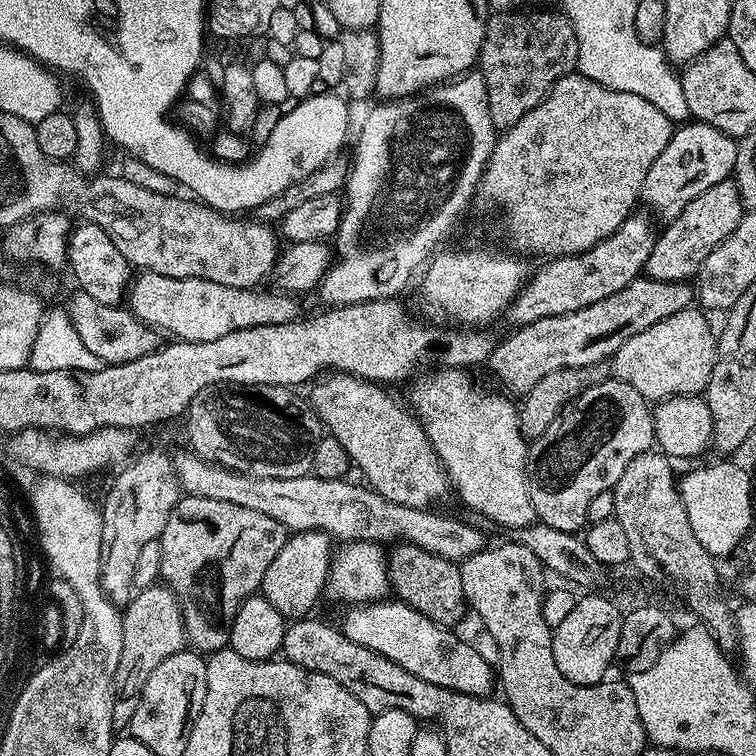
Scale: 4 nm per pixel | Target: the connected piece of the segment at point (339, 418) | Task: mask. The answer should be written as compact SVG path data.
M335 370L321 375L308 390L307 403L327 435L342 442L353 465L360 467L363 479L383 500L428 510L450 492L448 474L430 446L424 428L405 405L404 409L388 393L391 391L382 390L379 383Z

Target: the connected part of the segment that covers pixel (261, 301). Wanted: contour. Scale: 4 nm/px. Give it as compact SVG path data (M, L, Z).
M141 271L127 289L126 304L143 324L149 324L157 333L190 342L214 342L214 338L222 338L222 334L234 330L288 324L301 313L295 295L275 290L260 291L218 286L218 282L206 282L202 278L166 278L166 274Z

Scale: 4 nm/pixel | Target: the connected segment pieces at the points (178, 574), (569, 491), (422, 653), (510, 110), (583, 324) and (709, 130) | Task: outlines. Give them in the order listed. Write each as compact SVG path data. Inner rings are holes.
M181 495L180 501L174 506L174 510L170 510L170 518L166 518L166 530L162 530L160 535L159 541L162 546L162 570L160 575L163 583L178 598L180 609L182 610L182 618L184 619L184 629L188 635L187 643L195 651L201 654L211 654L217 652L219 648L228 647L230 630L234 626L234 618L238 614L242 602L246 602L250 596L257 595L262 578L266 574L266 569L269 568L270 562L274 562L275 556L278 555L278 550L282 550L285 539L286 529L284 525L274 522L274 518L269 518L267 514L258 514L258 510L246 510L246 506L234 506L234 502L218 502L218 498Z
M615 378L606 379L598 386L590 386L585 392L579 392L556 415L554 422L550 422L546 434L531 441L528 449L528 489L537 521L554 526L554 530L579 533L588 524L586 509L590 507L590 501L598 494L615 488L618 478L622 478L622 470L626 470L635 456L653 451L656 431L652 414L649 401L638 394L634 386L626 386L626 382Z
M385 598L371 604L357 604L349 607L344 616L342 630L350 642L358 642L358 646L366 646L386 658L390 662L398 662L402 670L410 670L410 674L418 674L426 682L434 682L434 686L449 688L471 696L491 697L494 688L494 668L478 654L475 643L459 640L451 628L443 628L438 622L430 622L426 614L418 614L409 604L403 604L395 598Z
M493 11L484 24L478 70L486 82L490 118L498 130L514 126L547 96L563 76L576 68L578 38L563 11Z
M641 274L630 286L622 286L610 298L594 302L582 310L567 312L561 316L538 318L529 324L521 324L488 355L486 368L496 375L496 380L505 393L523 398L546 374L564 368L581 368L591 364L603 364L634 334L650 330L654 322L678 314L678 310L693 307L694 288L691 283L662 282Z
M681 123L673 131L666 150L662 150L662 154L654 158L654 166L646 170L640 191L642 204L649 208L647 211L657 221L660 219L660 222L667 222L678 218L678 214L686 210L688 203L698 198L698 194L710 190L710 186L716 186L735 173L737 147L737 141L733 137L727 136L712 124Z

